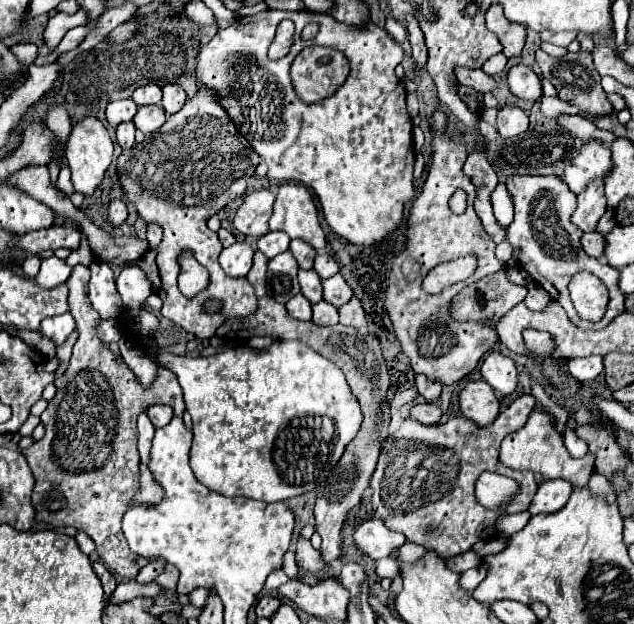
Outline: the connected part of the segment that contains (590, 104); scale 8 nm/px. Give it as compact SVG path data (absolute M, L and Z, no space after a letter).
M542 49L536 51L536 61L542 69L542 75L556 87L558 99L568 101L570 105L576 105L580 111L586 113L588 119L600 119L614 113L614 107L606 99L606 93L600 87L600 75L592 65L590 53L578 51L578 53L566 53L564 57L550 57Z

